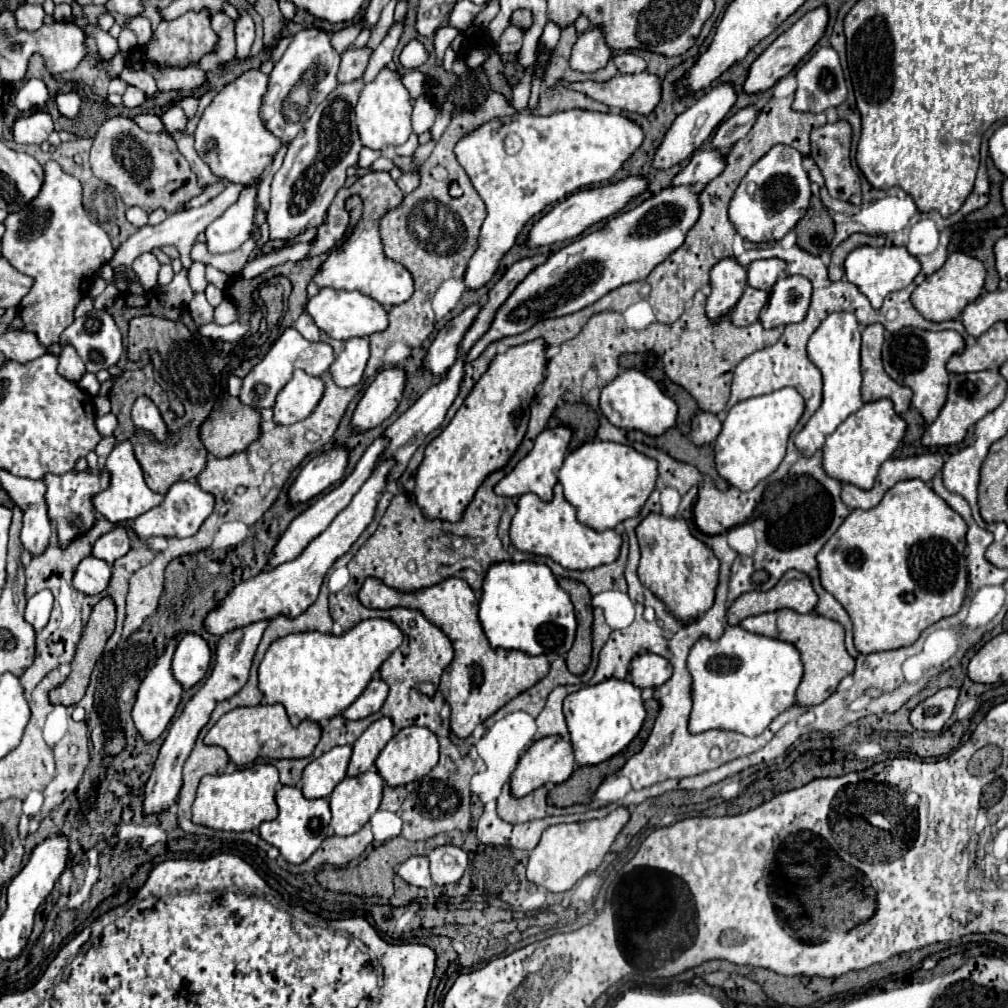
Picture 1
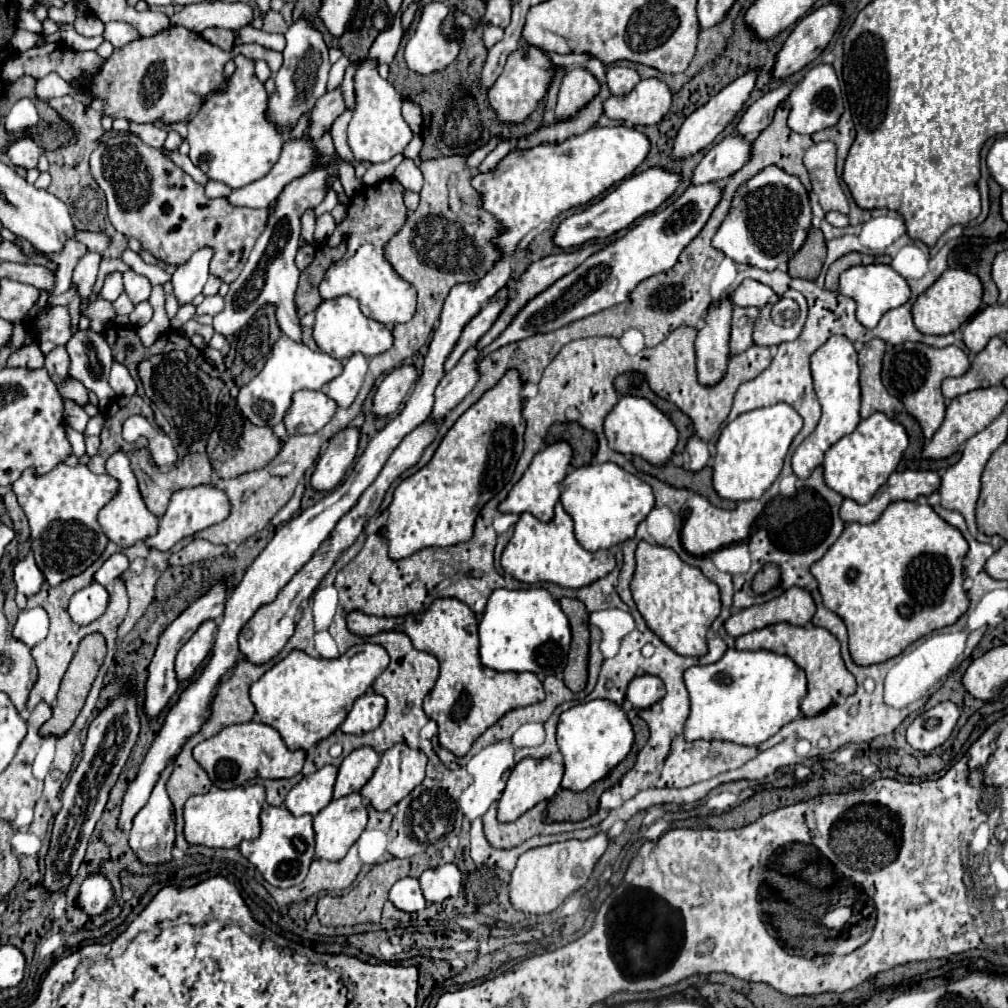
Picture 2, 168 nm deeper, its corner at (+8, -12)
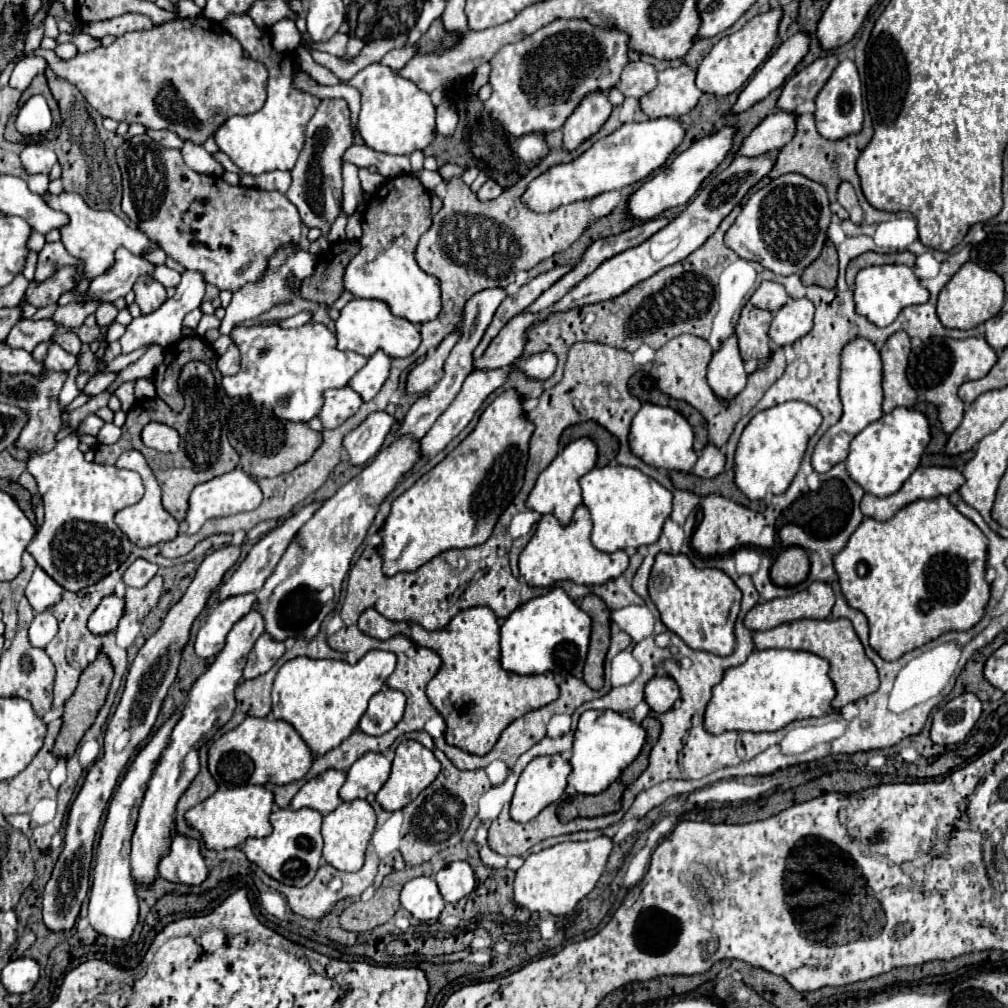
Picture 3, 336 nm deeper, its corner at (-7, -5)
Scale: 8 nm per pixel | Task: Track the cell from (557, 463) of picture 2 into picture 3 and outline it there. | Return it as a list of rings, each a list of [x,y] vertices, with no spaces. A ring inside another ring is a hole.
[[[582,437],[582,439],[576,439],[572,441],[562,453],[558,453],[558,457],[540,473],[532,493],[528,495],[526,499],[526,507],[532,509],[532,511],[538,511],[540,515],[554,515],[562,525],[568,525],[572,515],[574,515],[574,509],[582,503],[582,495],[580,495],[580,477],[588,471],[594,469],[596,465],[596,459],[598,459],[598,449],[594,445],[592,439],[588,437]]]

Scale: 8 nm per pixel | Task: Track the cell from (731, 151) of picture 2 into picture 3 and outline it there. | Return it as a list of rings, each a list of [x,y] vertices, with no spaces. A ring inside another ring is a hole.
[[[776,111],[770,113],[752,133],[744,139],[738,155],[756,157],[762,153],[780,151],[796,135],[796,113]]]

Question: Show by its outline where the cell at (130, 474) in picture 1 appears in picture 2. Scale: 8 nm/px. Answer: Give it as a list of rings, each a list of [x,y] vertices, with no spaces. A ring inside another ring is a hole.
[[[115,452],[107,460],[107,474],[119,482],[119,490],[113,496],[113,500],[109,500],[109,504],[105,504],[105,508],[101,508],[101,512],[99,512],[99,524],[105,532],[105,536],[109,540],[113,540],[117,546],[125,548],[125,546],[135,544],[137,540],[145,540],[145,536],[155,534],[157,532],[157,516],[147,510],[147,506],[139,494],[135,474],[129,468],[129,458],[123,452]]]

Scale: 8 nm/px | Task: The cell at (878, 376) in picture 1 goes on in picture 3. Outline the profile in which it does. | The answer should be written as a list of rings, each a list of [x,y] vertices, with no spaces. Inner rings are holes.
[[[904,331],[894,333],[880,351],[884,365],[884,413],[892,413],[896,407],[916,405],[916,391],[906,379],[910,351],[910,337]]]

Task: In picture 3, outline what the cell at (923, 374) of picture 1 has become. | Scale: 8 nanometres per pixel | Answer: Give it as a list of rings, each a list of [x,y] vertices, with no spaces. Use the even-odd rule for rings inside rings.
[[[932,337],[922,347],[912,349],[910,365],[908,365],[908,381],[926,401],[938,407],[938,415],[946,433],[952,433],[962,417],[964,403],[958,397],[958,387],[966,381],[974,381],[984,377],[998,361],[996,351],[986,343],[984,337],[968,337],[968,339],[950,339],[950,337]]]

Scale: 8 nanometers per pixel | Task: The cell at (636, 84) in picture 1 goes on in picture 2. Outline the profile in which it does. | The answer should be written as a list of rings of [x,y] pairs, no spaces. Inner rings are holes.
[[[657,78],[637,82],[637,86],[625,96],[609,96],[603,102],[605,116],[613,120],[625,120],[629,126],[649,126],[661,122],[671,106],[671,90]]]

